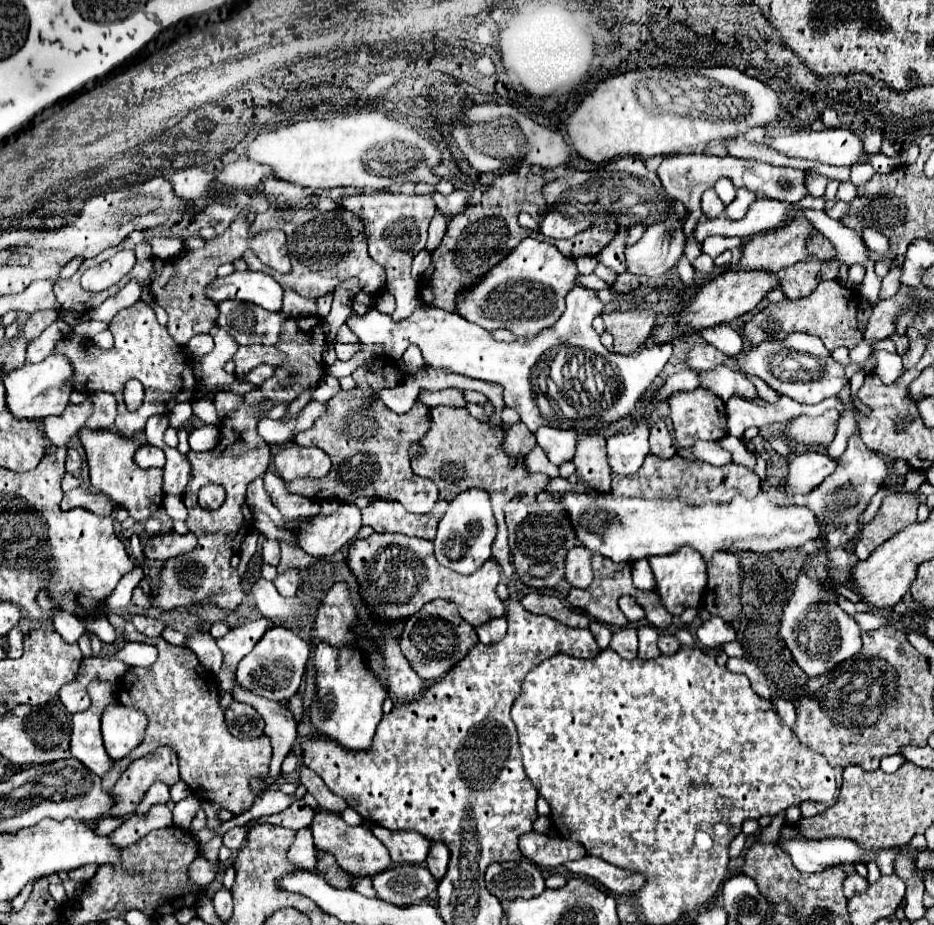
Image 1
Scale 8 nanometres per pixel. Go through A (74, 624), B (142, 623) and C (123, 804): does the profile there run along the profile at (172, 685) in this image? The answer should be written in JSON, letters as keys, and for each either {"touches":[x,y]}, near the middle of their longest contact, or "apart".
{"A":"apart","B":{"touches":[141,632]},"C":{"touches":[147,754]}}

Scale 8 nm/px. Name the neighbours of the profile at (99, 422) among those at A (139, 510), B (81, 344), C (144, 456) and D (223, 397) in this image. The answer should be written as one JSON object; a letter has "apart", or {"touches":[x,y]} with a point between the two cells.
{"A":{"touches":[97,430]},"B":{"touches":[115,402]},"C":"apart","D":"apart"}

